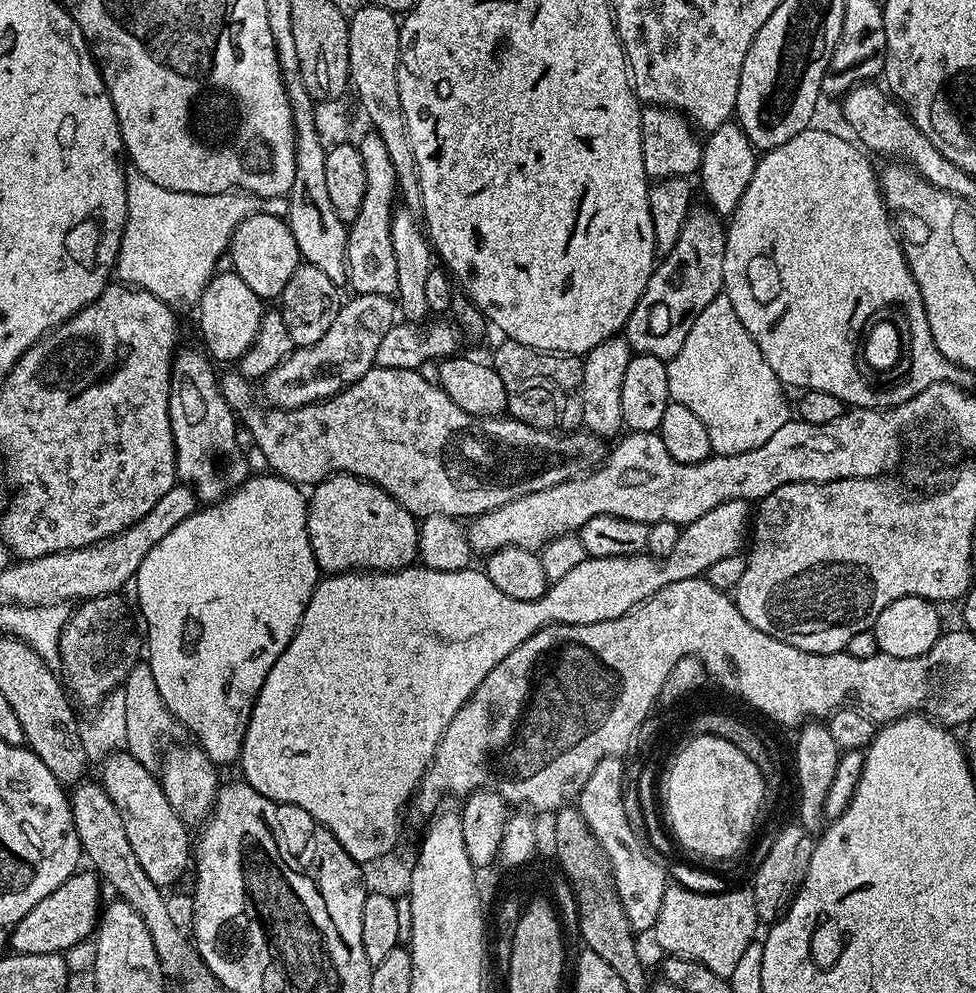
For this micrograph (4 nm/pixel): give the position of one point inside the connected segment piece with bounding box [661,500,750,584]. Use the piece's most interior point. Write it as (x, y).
(719, 533)

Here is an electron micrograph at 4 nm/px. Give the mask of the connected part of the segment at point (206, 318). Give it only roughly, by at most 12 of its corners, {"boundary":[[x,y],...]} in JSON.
{"boundary":[[235,270],[198,297],[207,355],[239,361],[262,315]]}

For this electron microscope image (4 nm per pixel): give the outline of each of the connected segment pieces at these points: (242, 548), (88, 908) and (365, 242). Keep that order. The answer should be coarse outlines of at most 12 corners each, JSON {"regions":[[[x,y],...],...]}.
{"regions":[[[249,475],[134,575],[158,694],[235,765],[322,573]],[[71,877],[11,929],[16,954],[64,954],[97,931],[101,885]],[[369,173],[348,229],[352,292],[398,286],[393,175]]]}

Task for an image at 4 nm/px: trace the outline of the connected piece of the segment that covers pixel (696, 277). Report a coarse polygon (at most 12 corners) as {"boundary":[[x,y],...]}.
{"boundary":[[689,215],[668,277],[649,276],[622,329],[633,353],[674,358],[721,295],[725,225]]}

